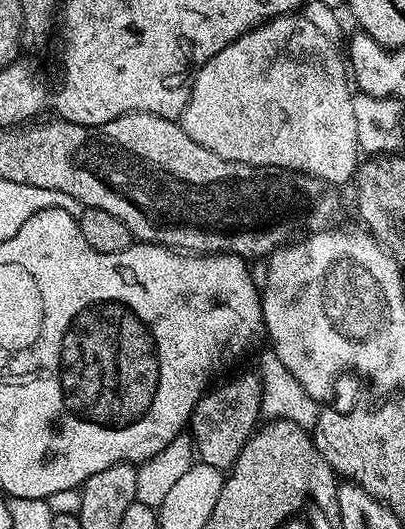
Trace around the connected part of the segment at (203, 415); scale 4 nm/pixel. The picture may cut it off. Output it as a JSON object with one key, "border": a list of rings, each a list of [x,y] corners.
{"border":[[[256,371],[245,372],[226,384],[210,387],[195,406],[187,425],[200,463],[222,470],[233,467],[243,446],[258,427],[261,415],[261,377]]]}

